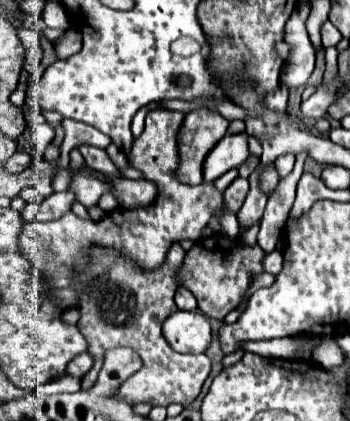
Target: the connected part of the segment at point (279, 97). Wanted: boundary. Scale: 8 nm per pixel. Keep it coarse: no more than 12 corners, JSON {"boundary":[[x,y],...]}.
{"boundary":[[279,86],[265,96],[265,104],[273,110],[285,110],[287,92]]}

